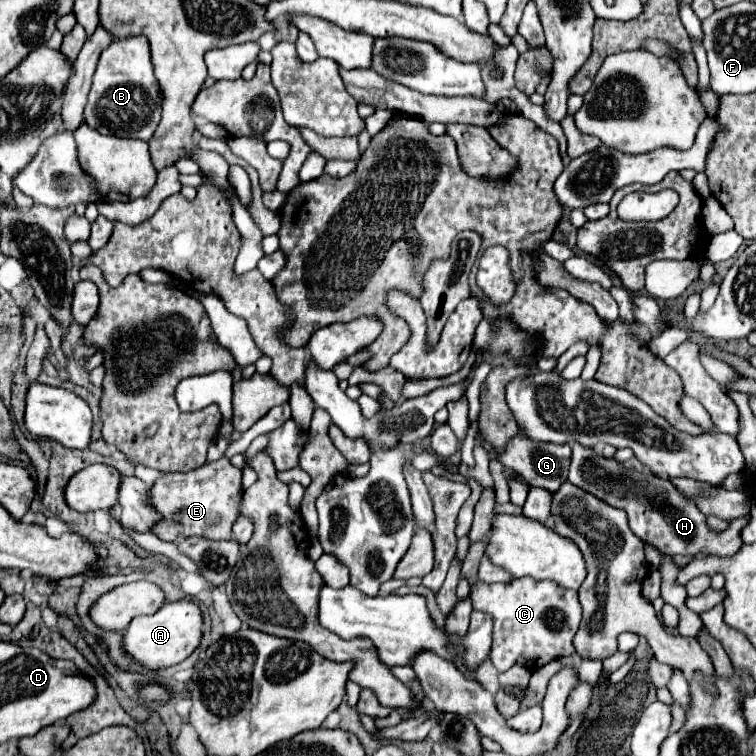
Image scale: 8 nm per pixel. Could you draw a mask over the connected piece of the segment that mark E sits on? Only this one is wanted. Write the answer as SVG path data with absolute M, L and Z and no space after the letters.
M225 457L215 463L205 463L191 473L165 473L147 491L149 507L161 515L153 535L161 541L177 541L181 537L231 539L231 527L239 517L241 495L241 469L233 467Z

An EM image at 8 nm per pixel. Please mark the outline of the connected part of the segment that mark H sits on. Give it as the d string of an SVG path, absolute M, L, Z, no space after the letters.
M573 443L569 483L583 487L583 491L617 509L623 509L629 515L631 531L667 555L733 555L743 545L743 527L751 521L751 515L739 517L729 521L729 527L723 533L711 533L705 523L705 515L697 509L697 505L689 499L683 499L683 495L679 495L667 479L661 479L653 473L625 469L621 463L605 459L593 449L579 447L579 443Z

